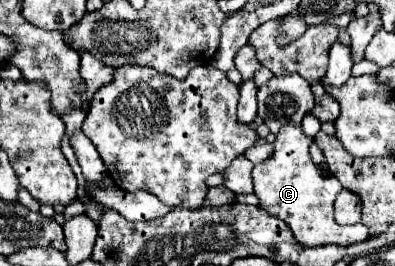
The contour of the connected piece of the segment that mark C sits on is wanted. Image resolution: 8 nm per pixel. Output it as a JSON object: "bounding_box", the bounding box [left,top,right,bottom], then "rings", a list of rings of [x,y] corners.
{"bounding_box":[252,125,370,247],"rings":[[[286,125],[276,135],[274,151],[270,159],[254,165],[252,179],[254,179],[254,193],[260,199],[258,207],[266,213],[282,219],[294,233],[296,241],[306,247],[318,245],[354,245],[370,237],[370,229],[364,223],[356,225],[338,225],[334,221],[334,201],[336,195],[344,189],[334,175],[324,175],[320,165],[316,165],[308,153],[312,139],[308,139],[300,127]]]}

